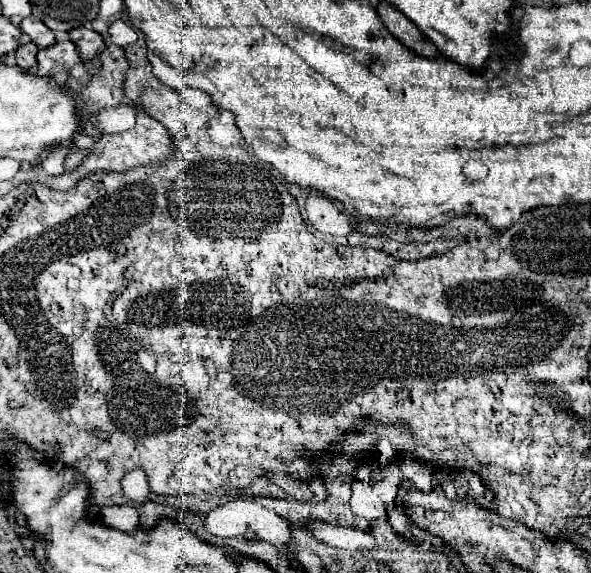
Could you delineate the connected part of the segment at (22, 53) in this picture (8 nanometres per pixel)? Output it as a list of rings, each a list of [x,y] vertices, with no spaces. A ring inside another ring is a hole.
[[[32,41],[20,45],[16,49],[16,65],[24,71],[30,71],[36,65],[36,53],[38,53],[38,47]]]

